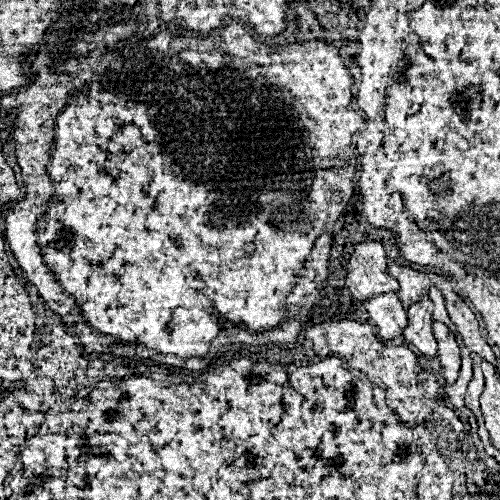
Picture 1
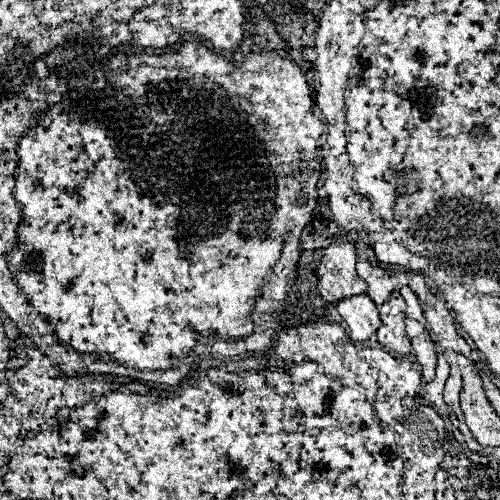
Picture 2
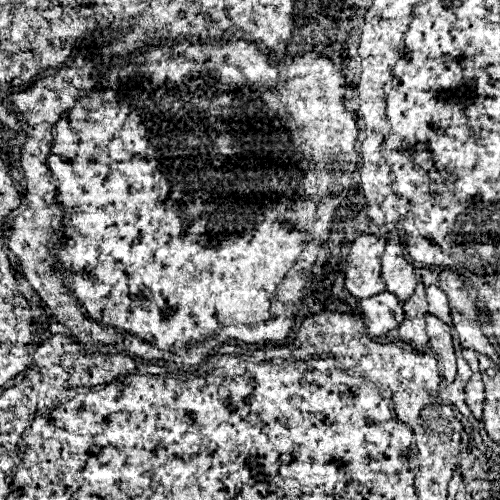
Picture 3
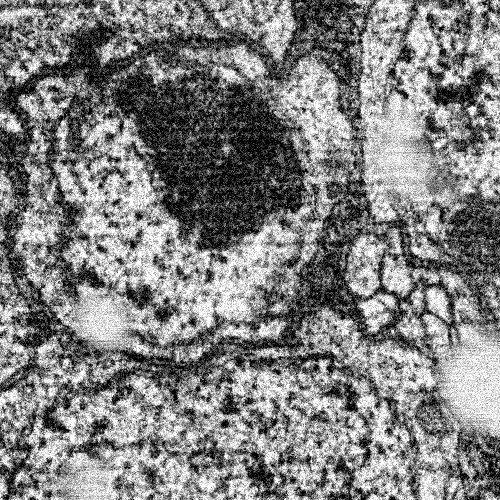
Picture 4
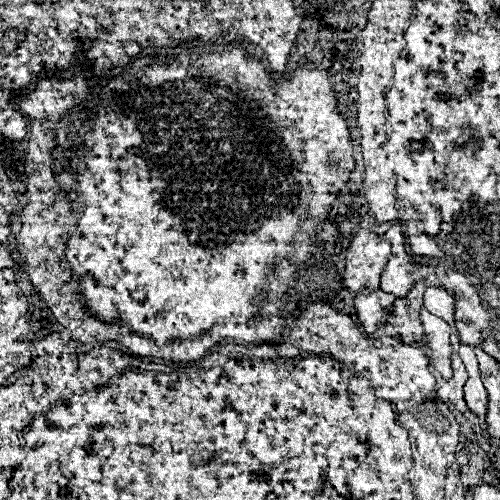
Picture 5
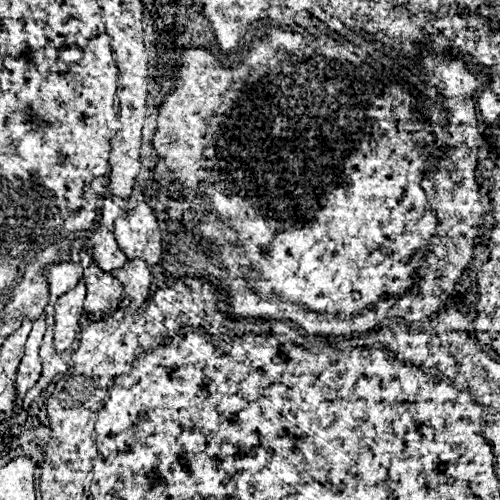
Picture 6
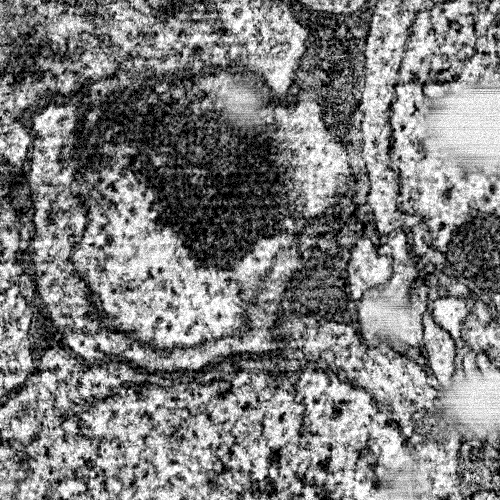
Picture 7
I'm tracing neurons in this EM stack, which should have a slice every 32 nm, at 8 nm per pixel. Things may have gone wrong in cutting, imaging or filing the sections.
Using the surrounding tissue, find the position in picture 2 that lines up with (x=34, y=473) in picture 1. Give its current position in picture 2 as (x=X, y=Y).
(x=19, y=497)

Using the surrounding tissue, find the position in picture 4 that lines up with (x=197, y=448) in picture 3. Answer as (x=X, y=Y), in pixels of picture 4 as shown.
(x=197, y=448)

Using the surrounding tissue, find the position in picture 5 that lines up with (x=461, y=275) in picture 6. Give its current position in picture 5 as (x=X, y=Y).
(x=44, y=298)

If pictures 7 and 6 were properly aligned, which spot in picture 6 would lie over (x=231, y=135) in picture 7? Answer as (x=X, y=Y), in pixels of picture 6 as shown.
(x=276, y=97)

